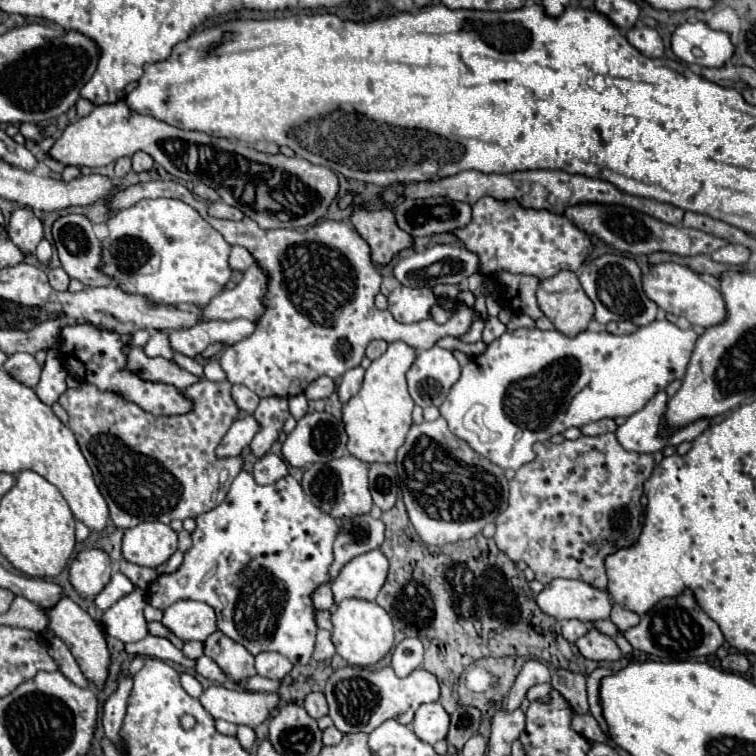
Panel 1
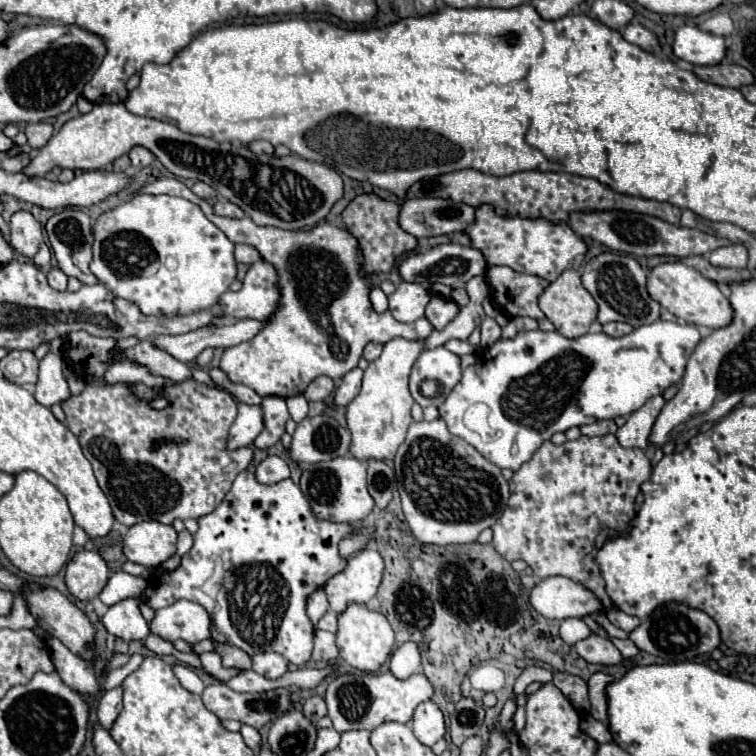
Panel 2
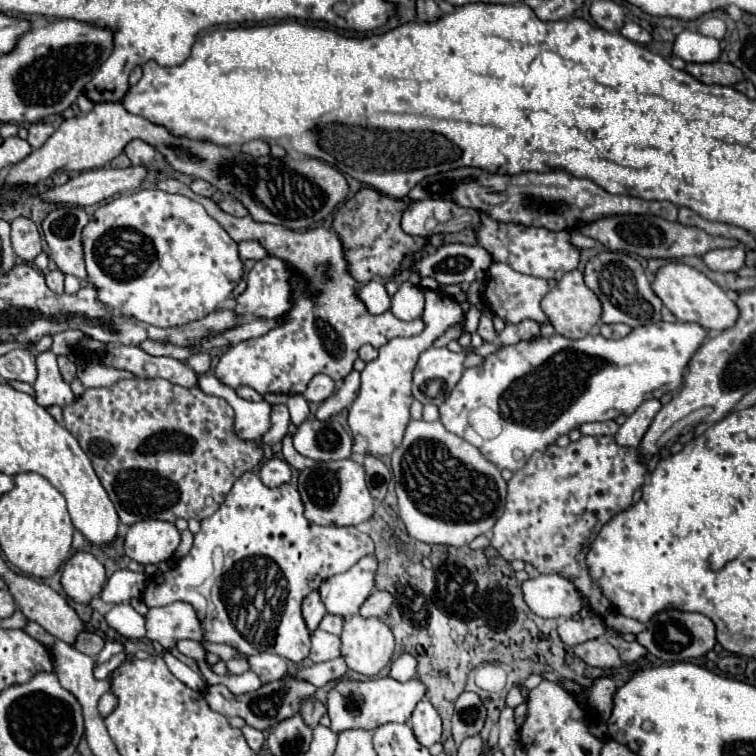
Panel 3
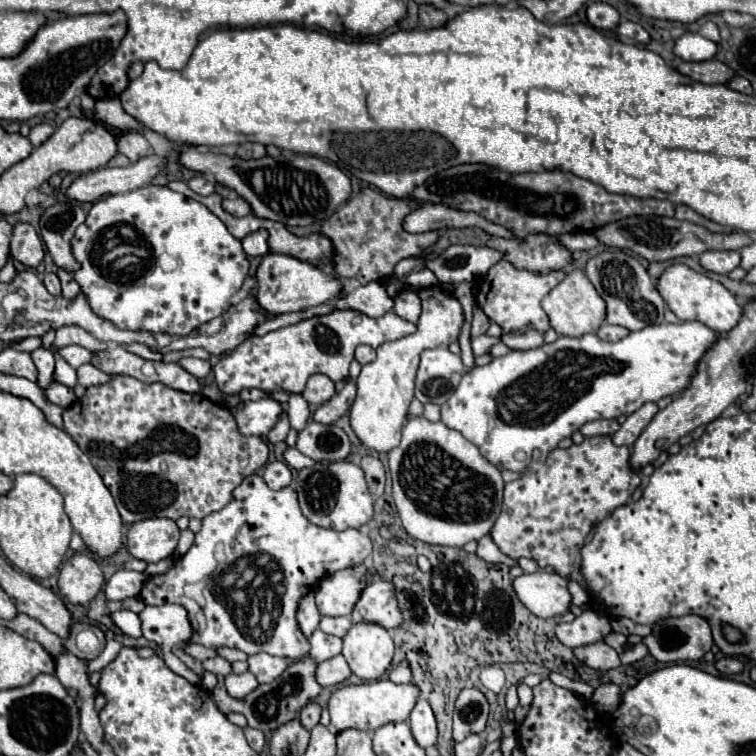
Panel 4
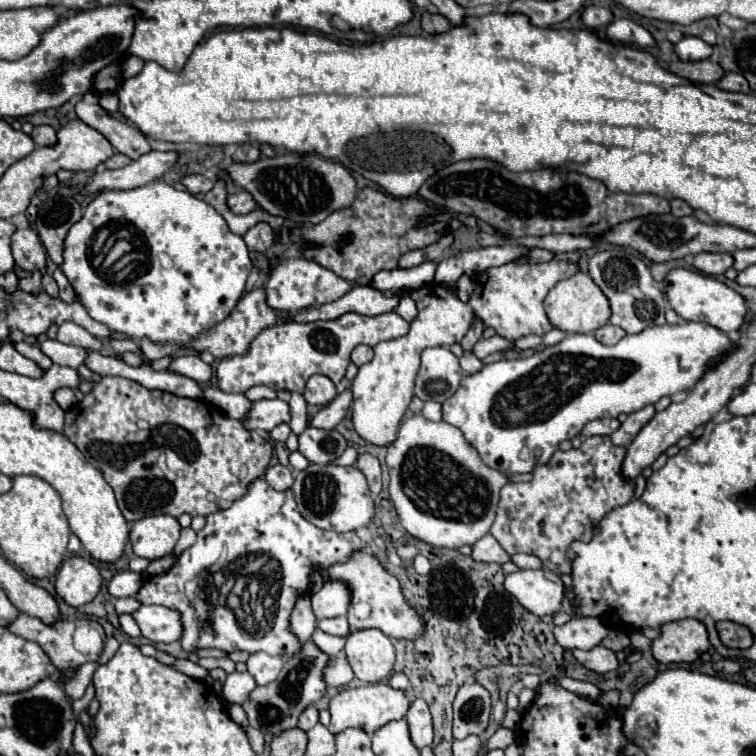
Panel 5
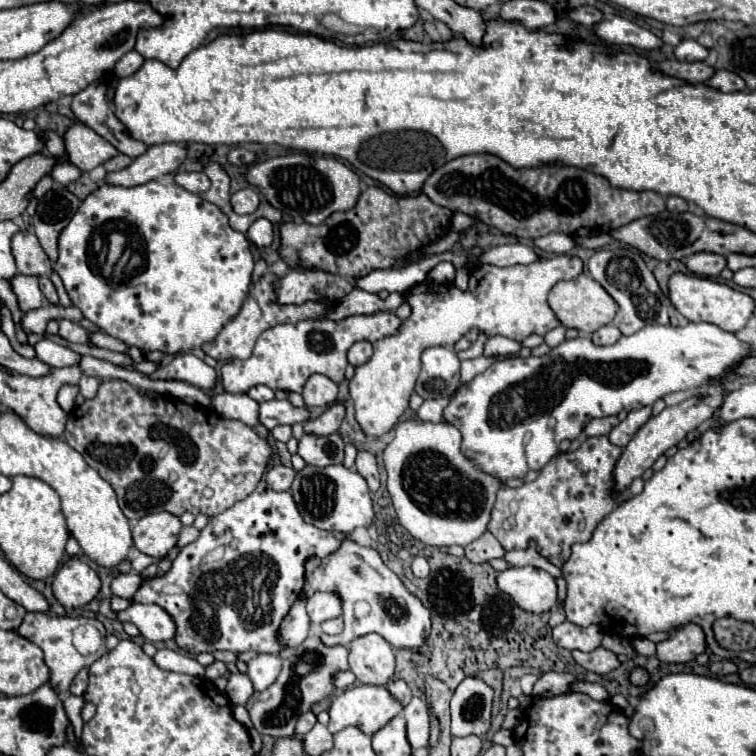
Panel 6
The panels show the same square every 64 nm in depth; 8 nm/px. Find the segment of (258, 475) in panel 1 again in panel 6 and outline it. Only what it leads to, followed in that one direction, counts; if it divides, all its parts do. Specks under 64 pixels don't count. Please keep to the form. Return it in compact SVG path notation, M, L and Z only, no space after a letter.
M276 464L276 466L270 466L270 470L266 472L266 484L276 490L276 492L286 492L290 490L290 484L294 480L294 468L292 466L284 466L284 464Z

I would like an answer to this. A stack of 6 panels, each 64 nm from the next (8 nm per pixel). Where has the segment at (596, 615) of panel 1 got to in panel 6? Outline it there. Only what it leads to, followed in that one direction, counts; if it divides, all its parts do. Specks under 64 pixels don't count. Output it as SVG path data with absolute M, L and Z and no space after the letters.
M510 566L496 574L496 584L526 612L542 614L558 602L554 576L534 566Z

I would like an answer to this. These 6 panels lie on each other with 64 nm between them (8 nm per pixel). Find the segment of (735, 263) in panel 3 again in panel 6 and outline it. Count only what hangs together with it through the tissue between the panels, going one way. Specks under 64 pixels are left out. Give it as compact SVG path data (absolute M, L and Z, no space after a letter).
M706 252L692 254L686 260L686 268L696 276L718 276L726 268L726 258L720 254L706 254Z

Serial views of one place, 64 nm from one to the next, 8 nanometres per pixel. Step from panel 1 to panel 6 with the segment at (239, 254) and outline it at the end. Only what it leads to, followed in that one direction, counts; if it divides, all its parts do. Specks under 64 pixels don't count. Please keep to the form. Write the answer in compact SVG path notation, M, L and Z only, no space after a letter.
M258 218L250 228L248 228L248 240L254 242L256 246L270 246L272 242L272 222L266 218Z

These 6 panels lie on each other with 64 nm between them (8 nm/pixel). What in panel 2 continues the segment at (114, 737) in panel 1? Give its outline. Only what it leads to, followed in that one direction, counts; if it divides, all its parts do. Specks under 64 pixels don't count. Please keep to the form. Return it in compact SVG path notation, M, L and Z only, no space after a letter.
M114 688L114 690L108 690L100 704L98 704L98 720L100 724L110 730L110 724L114 724L114 716L118 716L118 712L122 710L122 688Z

